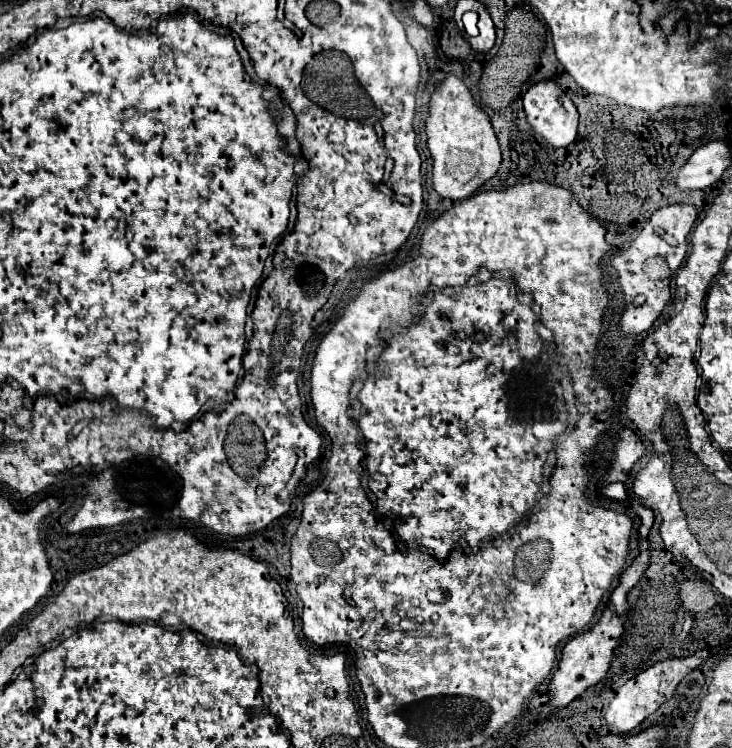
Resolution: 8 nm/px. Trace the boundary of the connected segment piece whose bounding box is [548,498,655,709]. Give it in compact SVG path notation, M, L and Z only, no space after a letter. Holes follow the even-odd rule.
M638 498L630 500L630 507L639 516L641 522L644 523L644 541L639 542L639 554L633 560L632 564L620 575L620 583L618 587L612 591L612 601L610 605L604 609L600 621L586 633L572 637L564 649L562 649L562 659L558 663L558 669L552 677L552 681L548 683L548 697L550 697L550 707L560 709L566 707L572 699L576 699L580 693L584 693L590 685L596 685L600 679L606 677L606 671L610 667L610 659L614 653L614 647L618 643L618 637L622 633L622 625L624 625L624 613L626 613L626 593L636 585L638 577L642 575L642 571L646 571L649 565L650 548L647 542L650 528L654 522L654 513L650 508L642 505ZM645 556L645 557L644 557Z

